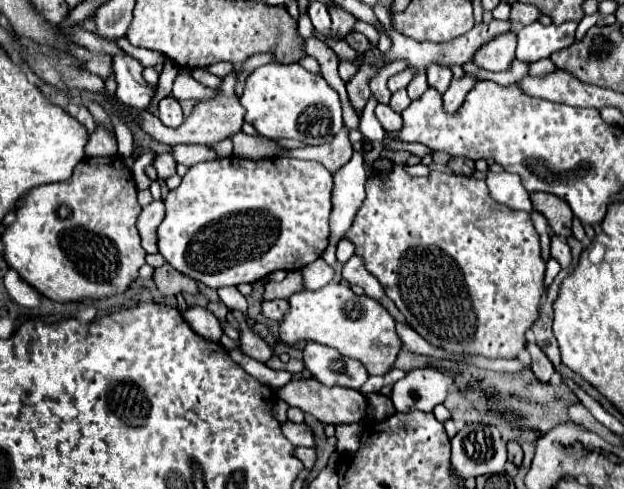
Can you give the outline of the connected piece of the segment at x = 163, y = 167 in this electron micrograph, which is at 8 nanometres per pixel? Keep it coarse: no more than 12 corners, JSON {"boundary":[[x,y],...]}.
{"boundary":[[170,153],[158,155],[154,167],[164,181],[176,173]]}

